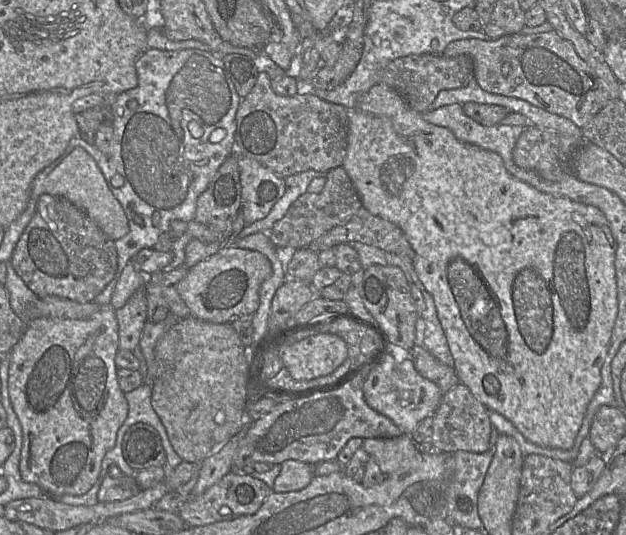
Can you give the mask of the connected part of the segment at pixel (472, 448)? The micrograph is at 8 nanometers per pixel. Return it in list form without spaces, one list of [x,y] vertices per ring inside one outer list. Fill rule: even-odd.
[[[458,383],[442,397],[441,403],[433,416],[431,441],[437,451],[444,453],[456,451],[483,453],[490,449],[492,424],[488,409],[462,383]]]

